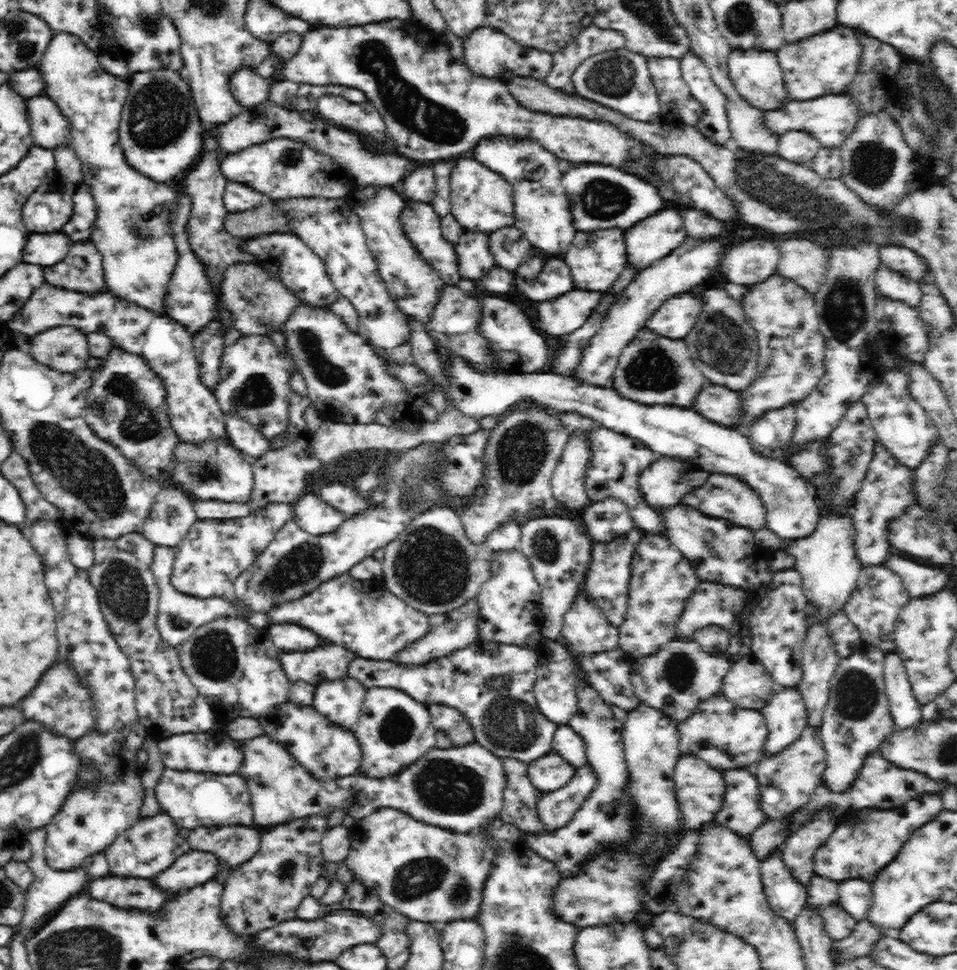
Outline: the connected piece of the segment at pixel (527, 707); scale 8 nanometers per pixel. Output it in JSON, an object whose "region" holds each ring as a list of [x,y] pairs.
{"region":[[[476,640],[460,650],[453,650],[445,657],[437,658],[425,665],[408,667],[408,670],[406,668],[400,670],[400,666],[392,666],[392,660],[380,662],[380,660],[358,658],[352,661],[347,674],[362,682],[367,689],[376,686],[396,688],[422,706],[444,705],[458,710],[472,725],[476,743],[504,759],[516,759],[528,763],[552,750],[552,737],[557,726],[542,714],[538,706],[534,692],[537,672],[536,650],[524,649],[516,645],[484,644]]]}

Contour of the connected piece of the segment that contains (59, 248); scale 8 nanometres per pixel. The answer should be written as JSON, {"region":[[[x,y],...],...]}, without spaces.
{"region":[[[49,231],[48,233],[28,233],[28,242],[24,248],[24,262],[38,264],[38,266],[52,266],[60,262],[73,240],[63,231]]]}

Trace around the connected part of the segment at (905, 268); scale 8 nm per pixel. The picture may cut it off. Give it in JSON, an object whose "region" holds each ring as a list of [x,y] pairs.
{"region":[[[885,246],[879,250],[879,258],[892,270],[902,273],[918,284],[935,284],[935,278],[927,260],[909,248]]]}

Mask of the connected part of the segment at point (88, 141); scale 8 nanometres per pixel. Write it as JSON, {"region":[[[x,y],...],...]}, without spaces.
{"region":[[[55,33],[52,37],[51,44],[47,46],[41,61],[36,68],[44,75],[47,83],[47,97],[52,98],[54,102],[59,104],[62,112],[68,117],[69,123],[71,124],[72,130],[72,142],[70,146],[76,151],[76,154],[80,157],[83,164],[83,184],[88,186],[88,192],[93,198],[94,205],[96,205],[96,218],[93,219],[93,228],[91,231],[91,241],[96,245],[96,248],[100,251],[103,256],[103,265],[105,272],[105,281],[107,287],[120,301],[126,301],[134,304],[141,309],[150,309],[150,312],[156,313],[157,315],[166,315],[168,309],[170,309],[170,297],[168,297],[168,290],[171,284],[172,275],[175,272],[176,265],[179,264],[179,247],[176,242],[176,232],[174,225],[174,214],[179,209],[180,195],[182,194],[181,186],[173,184],[170,186],[170,182],[160,182],[155,178],[150,178],[143,171],[138,170],[135,166],[132,166],[128,162],[127,155],[122,148],[121,142],[119,141],[119,124],[121,120],[122,108],[129,96],[129,84],[126,79],[110,74],[104,70],[99,61],[99,54],[89,51],[84,47],[84,44],[80,42],[80,38],[70,35],[68,33]]]}

